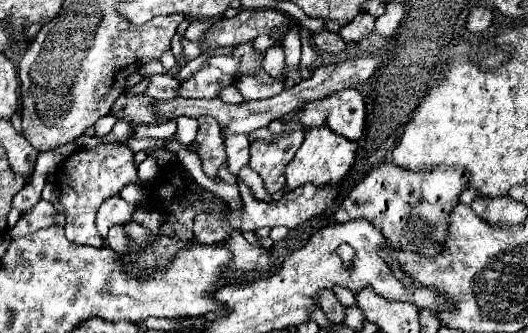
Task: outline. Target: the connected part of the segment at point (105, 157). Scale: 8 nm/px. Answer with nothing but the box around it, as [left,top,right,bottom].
[58,142,138,248]

